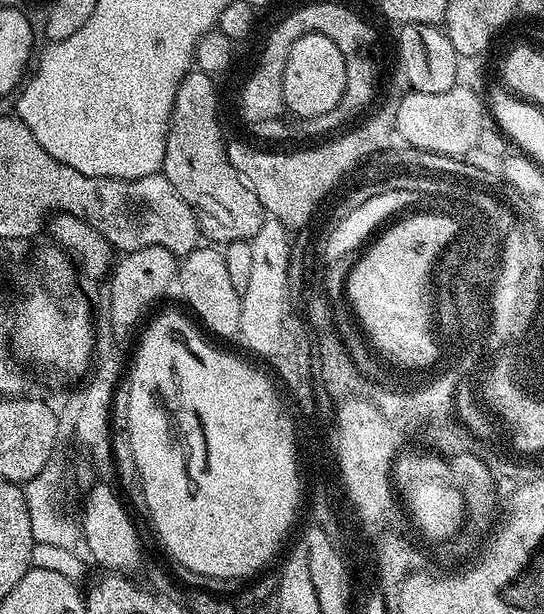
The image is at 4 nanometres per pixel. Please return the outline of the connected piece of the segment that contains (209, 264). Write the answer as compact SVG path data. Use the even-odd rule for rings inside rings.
M198 245L190 254L181 258L177 268L177 288L191 309L198 315L197 320L220 337L234 337L237 334L241 299L227 274L223 252L212 245Z

